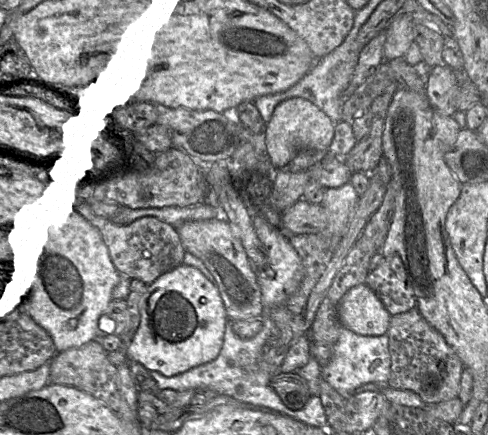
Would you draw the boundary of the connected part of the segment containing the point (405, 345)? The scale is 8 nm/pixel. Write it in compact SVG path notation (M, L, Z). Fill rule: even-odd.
M416 308L391 316L386 334L391 356L388 380L390 387L412 391L418 394L425 404L436 404L458 397L464 365L445 338Z

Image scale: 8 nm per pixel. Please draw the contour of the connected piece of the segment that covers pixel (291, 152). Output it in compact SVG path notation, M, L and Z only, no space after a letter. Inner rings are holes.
M291 98L278 104L264 128L265 144L270 166L287 168L293 157L301 150L328 151L333 140L335 124L317 106L303 98Z

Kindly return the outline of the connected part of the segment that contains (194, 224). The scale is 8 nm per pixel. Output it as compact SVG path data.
M219 218L185 221L173 225L185 251L199 258L211 273L223 300L229 320L248 320L264 314L262 294L257 275L252 270L240 240L233 234L229 224Z

